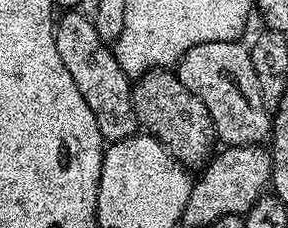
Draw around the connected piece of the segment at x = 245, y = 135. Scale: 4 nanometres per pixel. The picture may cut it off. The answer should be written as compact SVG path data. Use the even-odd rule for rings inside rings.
M244 41L208 42L191 48L177 61L177 78L192 94L199 96L213 121L213 129L225 146L260 146L271 134L271 112L263 104L259 92L259 76L255 76L255 64L251 64L249 46Z

